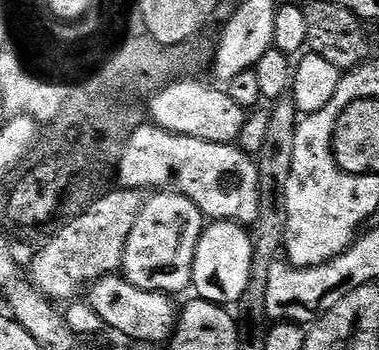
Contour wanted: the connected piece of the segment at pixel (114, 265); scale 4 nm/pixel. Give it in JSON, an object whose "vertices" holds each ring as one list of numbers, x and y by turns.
{"vertices":[[115,187,103,197,95,196,84,212,65,222,66,226,35,255,30,267,28,265,28,276,35,288,54,303,69,303,81,298,88,287,93,286,101,277,117,274,122,268,124,247,128,247,128,235,132,235,132,227,136,227,136,219,140,219,140,211,145,206,146,197,141,189]]}

